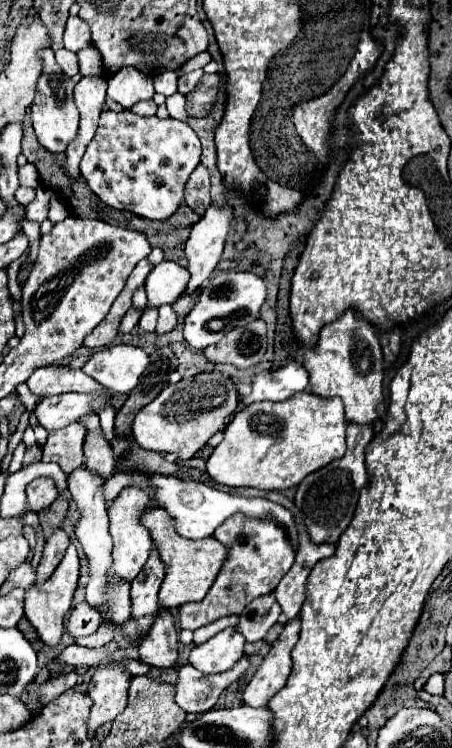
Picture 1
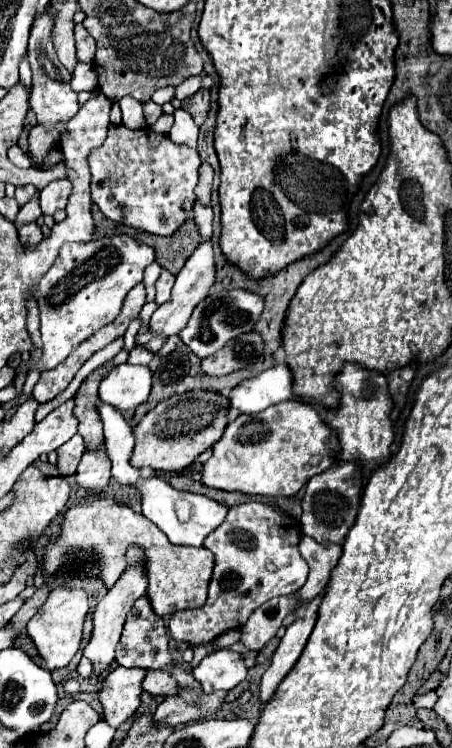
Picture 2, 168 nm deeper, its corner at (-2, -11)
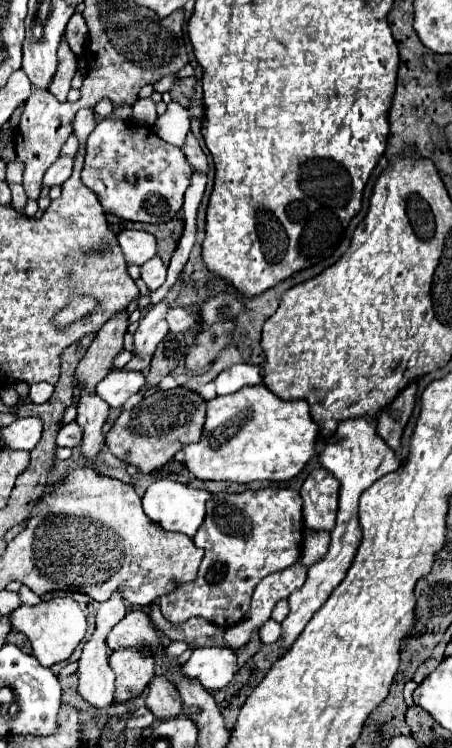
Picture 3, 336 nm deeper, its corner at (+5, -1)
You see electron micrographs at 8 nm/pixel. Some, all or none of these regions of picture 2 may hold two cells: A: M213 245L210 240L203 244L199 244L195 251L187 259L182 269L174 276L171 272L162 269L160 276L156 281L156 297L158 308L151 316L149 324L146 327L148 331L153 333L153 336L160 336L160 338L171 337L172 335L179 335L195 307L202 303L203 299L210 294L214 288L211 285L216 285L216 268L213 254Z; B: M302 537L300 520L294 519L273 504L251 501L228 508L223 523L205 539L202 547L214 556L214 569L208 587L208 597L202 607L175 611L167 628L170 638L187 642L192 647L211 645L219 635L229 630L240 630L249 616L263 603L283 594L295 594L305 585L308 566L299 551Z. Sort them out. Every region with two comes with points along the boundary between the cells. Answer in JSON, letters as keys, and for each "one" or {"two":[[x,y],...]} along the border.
{"A":{"two":[[176,276],[169,298],[158,306]]},"B":"one"}

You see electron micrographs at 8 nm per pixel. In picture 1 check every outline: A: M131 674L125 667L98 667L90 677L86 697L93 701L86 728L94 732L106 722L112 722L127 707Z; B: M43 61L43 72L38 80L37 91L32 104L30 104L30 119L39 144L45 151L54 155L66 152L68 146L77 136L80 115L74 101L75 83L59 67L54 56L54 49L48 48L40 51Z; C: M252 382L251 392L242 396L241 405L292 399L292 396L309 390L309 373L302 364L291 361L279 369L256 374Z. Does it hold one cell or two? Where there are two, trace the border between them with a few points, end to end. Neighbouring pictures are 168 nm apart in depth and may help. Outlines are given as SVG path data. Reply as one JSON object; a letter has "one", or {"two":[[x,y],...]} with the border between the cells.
{"A":"one","B":"one","C":"one"}

